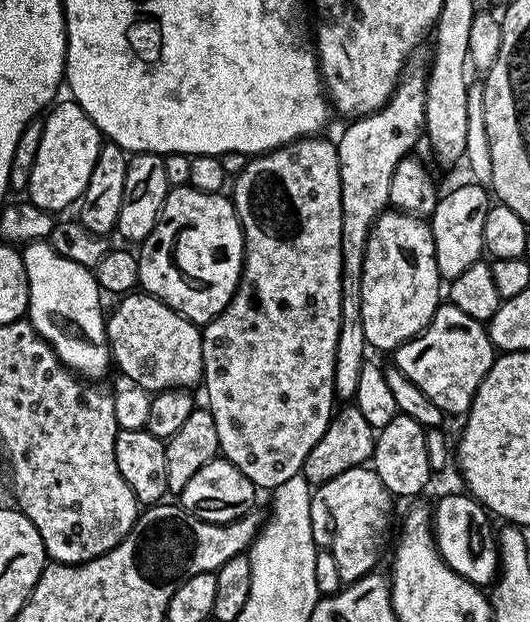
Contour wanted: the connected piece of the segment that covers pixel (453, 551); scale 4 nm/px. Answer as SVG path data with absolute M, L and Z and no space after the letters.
M469 494L446 495L432 507L434 543L447 563L469 583L490 585L498 574L498 540L495 528L490 528L491 516L477 499Z

